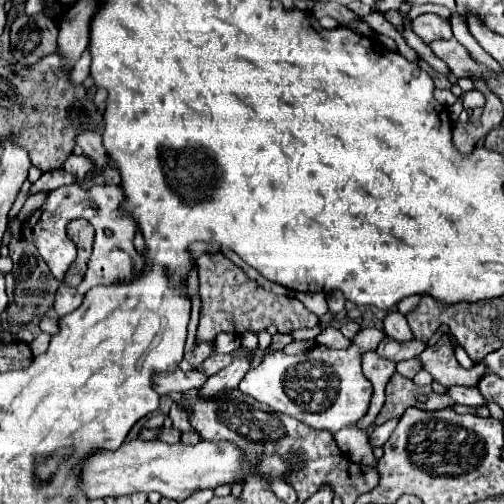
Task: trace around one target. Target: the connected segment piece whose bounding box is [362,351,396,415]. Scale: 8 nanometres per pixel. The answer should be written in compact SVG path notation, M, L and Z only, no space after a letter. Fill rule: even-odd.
M376 351L362 353L362 371L370 379L370 383L374 385L374 395L372 395L370 409L368 409L368 411L374 411L374 415L380 413L380 409L384 405L384 387L394 373L394 365L396 363L382 359Z

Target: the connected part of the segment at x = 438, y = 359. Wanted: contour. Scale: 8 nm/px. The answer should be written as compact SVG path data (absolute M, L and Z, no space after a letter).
M450 343L428 345L416 359L422 363L422 369L428 371L432 379L444 387L476 387L478 379L486 373L486 365L482 363L474 365L472 369L462 369L454 357L454 347Z

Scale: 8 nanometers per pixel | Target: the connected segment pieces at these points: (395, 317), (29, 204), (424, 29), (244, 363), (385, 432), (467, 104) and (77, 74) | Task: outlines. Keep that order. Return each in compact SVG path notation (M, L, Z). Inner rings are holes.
M390 311L384 317L384 333L396 341L410 341L412 339L412 331L408 329L406 317L398 311Z
M36 193L36 195L32 195L32 197L24 203L24 207L22 207L22 211L20 211L18 217L20 217L22 221L26 221L26 219L28 219L28 217L30 217L42 203L44 203L44 193Z
M426 13L420 15L412 21L412 31L422 37L426 43L436 41L436 39L450 39L452 35L452 27L450 21L446 21L444 17L438 17L434 13Z
M234 359L232 365L228 365L226 369L222 369L220 373L212 375L206 381L206 385L200 389L200 397L212 399L212 397L218 397L220 393L238 389L240 379L248 373L248 365L250 365L248 359Z
M390 419L390 421L374 427L374 431L370 433L370 445L372 445L372 447L382 447L384 441L388 441L388 437L392 435L392 431L396 429L398 421L400 421L400 419Z
M472 89L472 91L464 93L463 106L465 110L476 109L476 107L484 107L484 105L486 105L486 99L484 99L484 95L482 95L480 91Z
M84 51L82 57L80 57L80 61L78 61L78 63L74 65L74 69L70 71L70 81L72 81L74 85L84 83L86 77L88 77L88 69L90 69L90 53Z

